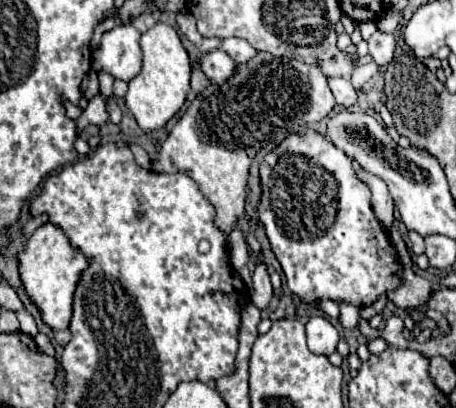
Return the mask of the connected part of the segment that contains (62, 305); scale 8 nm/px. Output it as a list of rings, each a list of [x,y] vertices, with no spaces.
[[[51,222],[39,226],[31,234],[25,250],[19,252],[19,274],[25,290],[43,312],[43,322],[53,330],[63,330],[69,326],[75,286],[79,284],[83,270],[87,270],[87,256],[79,248],[71,246],[63,228]]]

